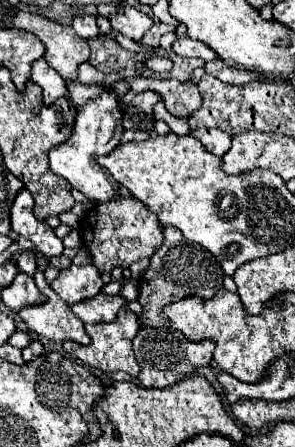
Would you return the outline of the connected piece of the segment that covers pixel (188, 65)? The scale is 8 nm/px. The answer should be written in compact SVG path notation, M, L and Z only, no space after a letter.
M165 52L165 58L171 58L171 60L173 60L173 68L171 68L169 72L161 74L159 78L175 78L175 80L179 80L179 82L189 80L189 78L191 78L191 72L193 72L195 68L199 68L199 66L205 64L205 62L199 60L199 58L181 58L181 56L177 56L177 54L167 54L167 52Z

